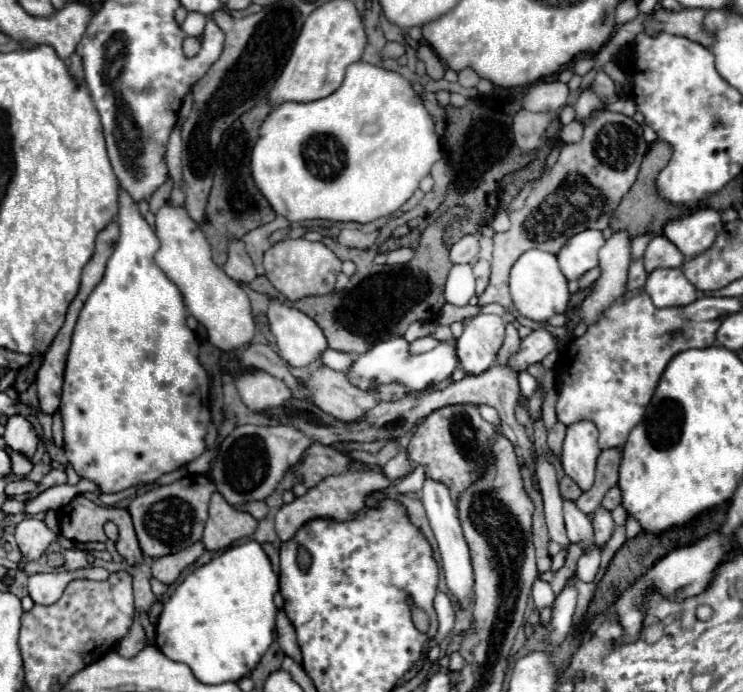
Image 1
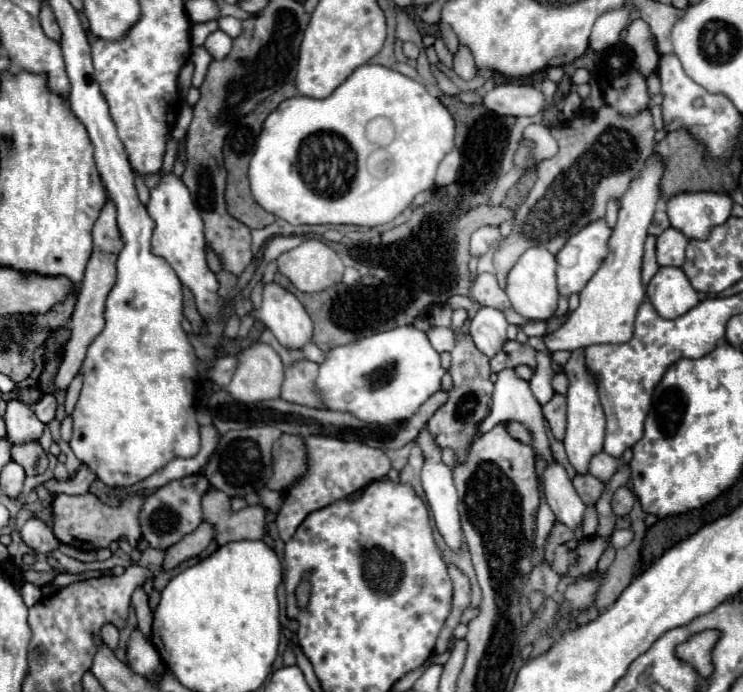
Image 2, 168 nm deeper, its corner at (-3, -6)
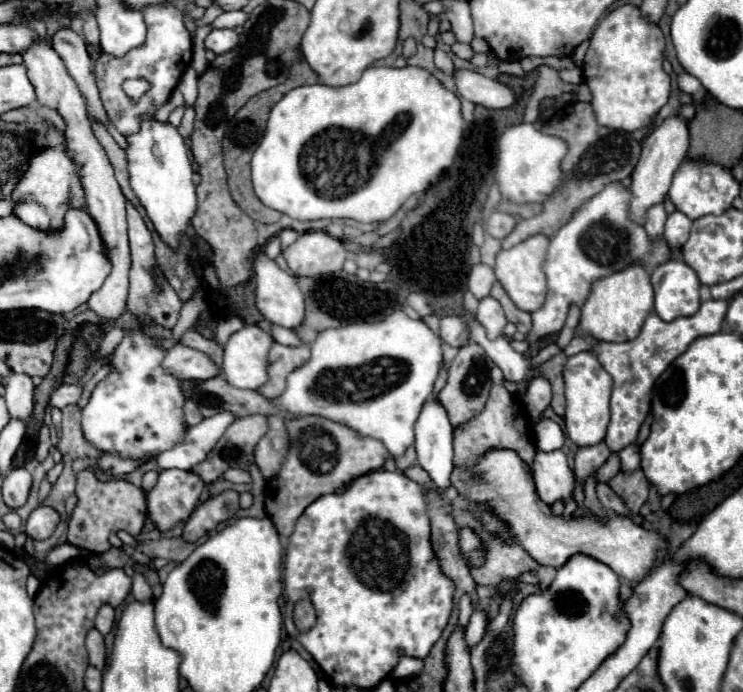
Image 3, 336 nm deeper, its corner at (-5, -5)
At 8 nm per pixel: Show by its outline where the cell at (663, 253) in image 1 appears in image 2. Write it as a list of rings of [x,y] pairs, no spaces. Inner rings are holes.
[[[675,227],[665,229],[657,237],[657,263],[681,267],[685,261],[687,243],[689,243],[689,239],[681,231],[675,231]]]

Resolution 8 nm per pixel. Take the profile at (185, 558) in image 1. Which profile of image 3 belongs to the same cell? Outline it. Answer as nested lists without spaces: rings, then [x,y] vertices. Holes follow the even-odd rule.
[[[227,490],[225,494],[211,496],[209,500],[201,502],[197,510],[191,514],[191,518],[185,522],[183,528],[183,540],[197,542],[207,532],[215,530],[221,522],[227,522],[235,516],[239,510],[239,494],[233,490]]]

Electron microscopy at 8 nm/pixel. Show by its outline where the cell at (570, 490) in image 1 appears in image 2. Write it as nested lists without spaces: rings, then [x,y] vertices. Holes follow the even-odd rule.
[[[577,475],[573,479],[573,485],[585,505],[595,505],[605,487],[605,483],[601,479],[595,479],[593,475]]]

